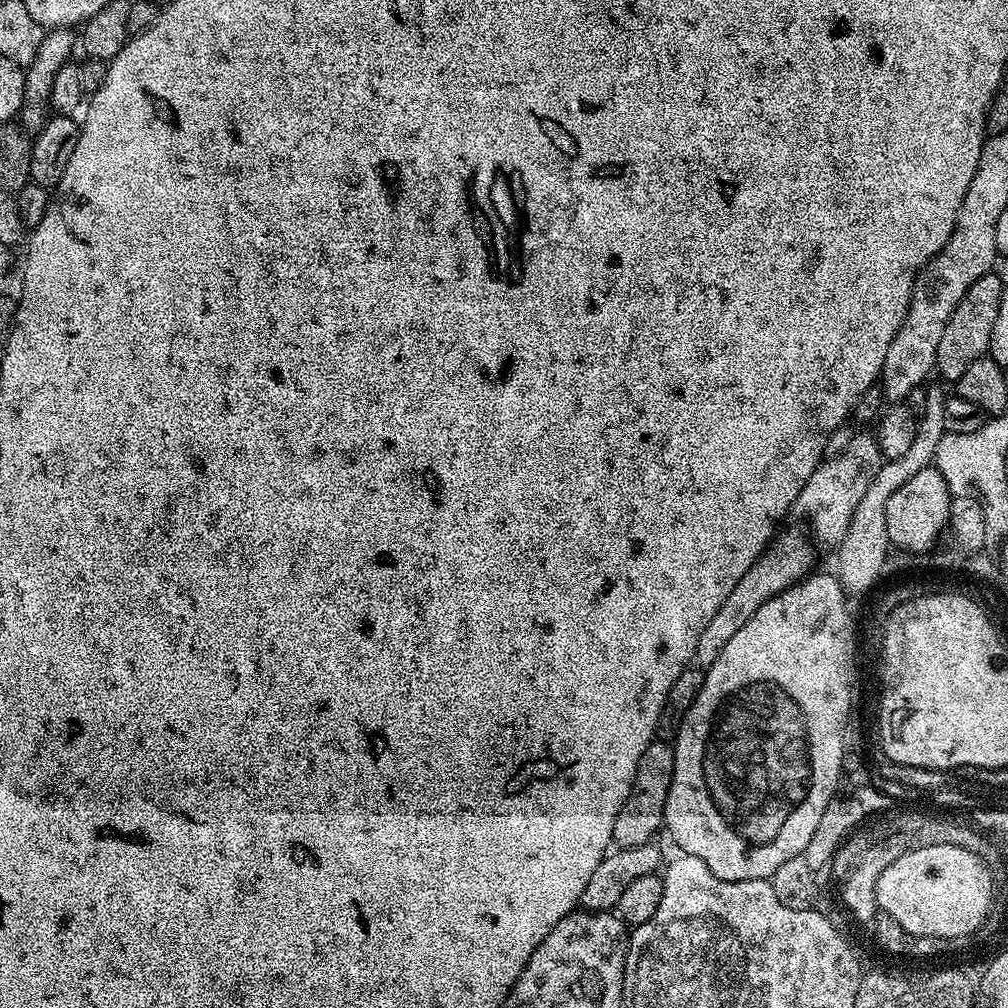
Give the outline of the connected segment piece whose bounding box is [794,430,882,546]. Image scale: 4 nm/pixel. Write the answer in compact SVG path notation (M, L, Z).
M860 430L840 454L821 460L814 474L810 474L806 486L802 486L798 494L794 512L808 519L808 524L812 527L811 539L817 545L839 545L850 526L850 518L854 518L854 510L858 510L858 502L862 502L870 482L874 482L874 474L878 474L881 463L882 457L876 436Z

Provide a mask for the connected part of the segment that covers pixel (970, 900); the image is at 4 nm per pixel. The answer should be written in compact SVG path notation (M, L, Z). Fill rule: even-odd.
M929 842L921 849L902 854L892 865L883 870L877 884L877 906L898 922L903 931L916 936L954 939L969 935L983 926L994 908L992 872L982 858L964 848L963 843L936 844Z

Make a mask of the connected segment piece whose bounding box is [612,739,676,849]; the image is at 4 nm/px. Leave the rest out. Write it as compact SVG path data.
M653 739L650 746L646 746L642 758L638 758L638 770L632 779L632 789L626 798L626 802L622 806L622 810L618 810L618 814L614 818L614 830L612 831L612 844L617 849L642 846L653 841L656 831L664 828L664 811L666 810L666 802L670 794L670 786L672 785L672 775L674 774L674 762L676 754L671 743Z

